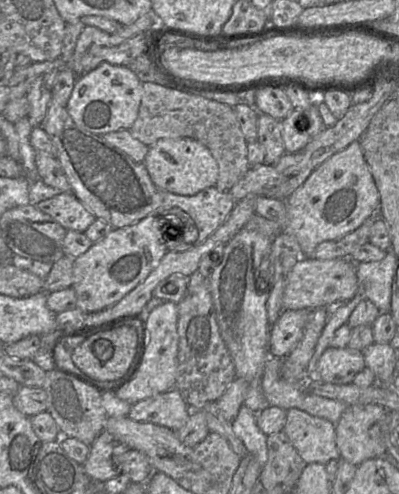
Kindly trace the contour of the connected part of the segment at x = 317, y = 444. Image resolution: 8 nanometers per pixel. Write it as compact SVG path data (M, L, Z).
M290 408L282 431L307 464L326 465L341 458L336 444L335 424L326 419Z

